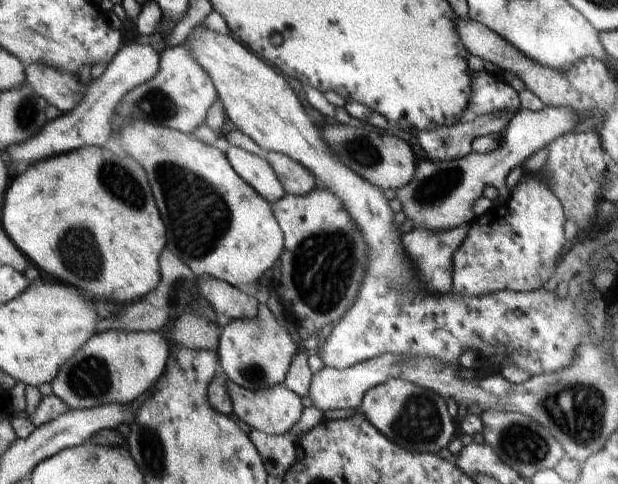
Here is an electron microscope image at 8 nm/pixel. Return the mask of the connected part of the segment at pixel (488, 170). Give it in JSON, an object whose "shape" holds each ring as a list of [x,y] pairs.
{"shape":[[[545,107],[541,111],[520,108],[502,130],[496,152],[481,155],[472,151],[470,156],[452,162],[418,160],[412,180],[397,188],[390,196],[402,204],[402,212],[406,220],[412,222],[412,230],[440,232],[470,224],[475,218],[472,205],[478,197],[483,196],[485,186],[492,185],[499,192],[493,201],[494,206],[504,205],[511,193],[506,187],[506,176],[510,171],[522,166],[532,154],[549,145],[556,137],[570,133],[580,119],[580,115],[569,108]]]}

